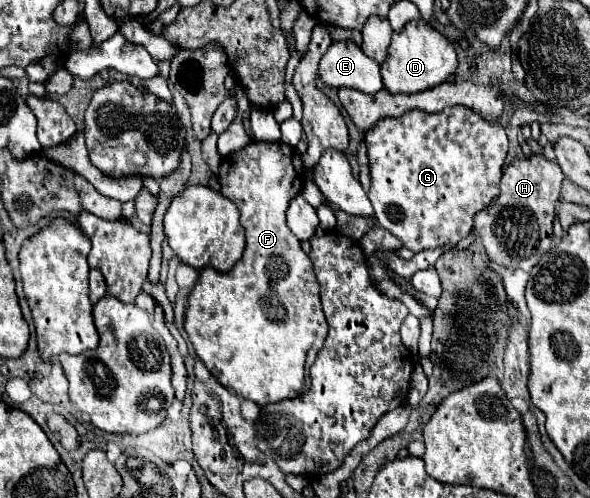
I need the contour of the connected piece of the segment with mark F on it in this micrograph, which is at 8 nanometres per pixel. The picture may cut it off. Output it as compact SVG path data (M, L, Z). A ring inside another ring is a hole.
M253 141L247 147L223 157L219 167L219 183L221 193L233 201L241 213L247 245L243 257L231 271L219 273L211 267L199 271L197 285L189 295L183 327L195 347L197 357L223 387L257 405L269 405L295 397L305 389L307 353L309 349L321 349L327 337L327 321L321 309L319 283L313 271L313 263L303 253L299 239L291 235L291 229L285 223L287 203L303 189L305 167L295 147L281 141Z

